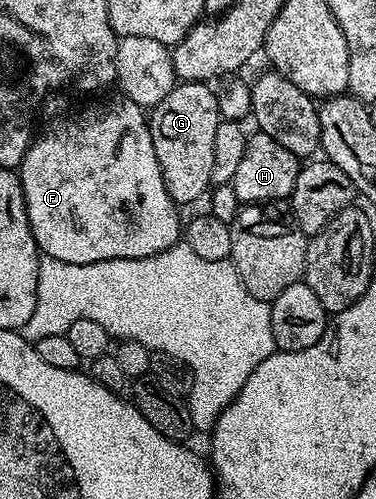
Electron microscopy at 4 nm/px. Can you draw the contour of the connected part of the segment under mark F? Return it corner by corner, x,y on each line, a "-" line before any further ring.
117,95
114,101
101,101
98,105
85,105
74,113
57,113
45,125
45,130
34,136
33,143
25,152
25,158
21,161
19,170
21,190
25,196
27,215
31,223
33,238
38,250
44,256
51,259
59,259
63,263
75,263
86,265
87,263
99,263
111,259
143,259
156,253
162,253
172,245
178,244
183,233
183,217
179,212
177,202
167,195
167,187
163,183
163,175
159,171
159,159
155,159
155,143
151,143
151,131
149,130
149,117
142,106
136,105
132,99
124,95

